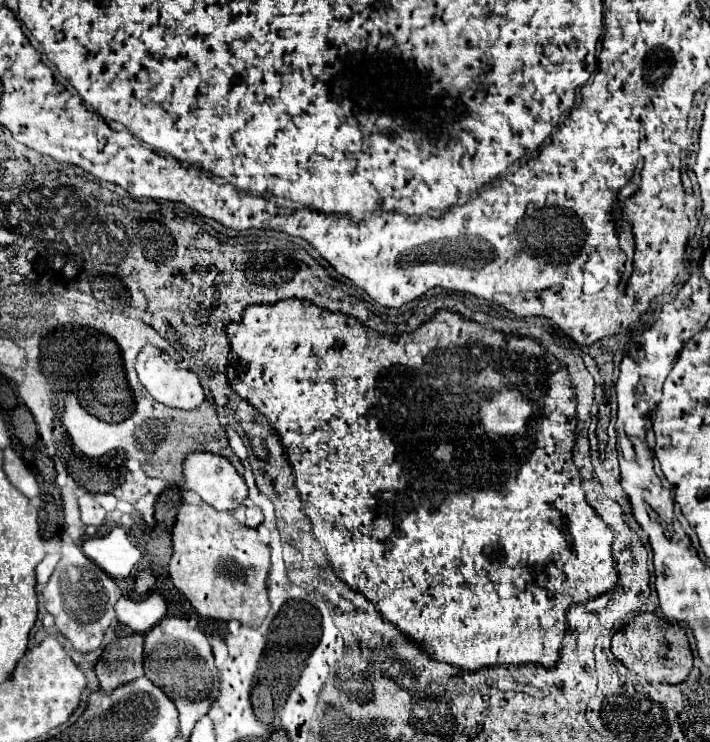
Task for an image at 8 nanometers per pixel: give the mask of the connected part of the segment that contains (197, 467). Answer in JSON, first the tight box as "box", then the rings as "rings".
{"box":[182,452,248,512],"rings":[[[190,452],[182,462],[182,470],[186,478],[186,490],[196,492],[206,504],[214,506],[216,510],[232,512],[248,496],[248,486],[244,478],[236,472],[226,456],[218,456],[212,452]]]}

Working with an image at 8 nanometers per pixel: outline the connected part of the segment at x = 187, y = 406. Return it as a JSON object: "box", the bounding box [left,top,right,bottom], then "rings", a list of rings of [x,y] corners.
{"box":[136,346,204,410],"rings":[[[146,346],[140,354],[138,354],[138,360],[136,360],[136,372],[138,372],[138,378],[142,382],[142,386],[152,394],[152,398],[164,406],[170,406],[170,408],[182,408],[182,410],[192,410],[192,408],[198,408],[202,402],[204,402],[204,390],[202,390],[202,384],[198,380],[198,376],[190,370],[184,370],[178,366],[178,362],[168,356],[166,352],[162,352],[160,348],[156,346]]]}

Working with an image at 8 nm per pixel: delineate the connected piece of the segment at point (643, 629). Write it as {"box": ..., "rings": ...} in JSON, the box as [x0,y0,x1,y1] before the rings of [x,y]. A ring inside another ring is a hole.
{"box":[612,614,692,684],"rings":[[[638,614],[632,622],[624,624],[612,638],[612,654],[632,672],[658,684],[684,682],[692,670],[692,650],[686,632],[670,620],[656,614]]]}

